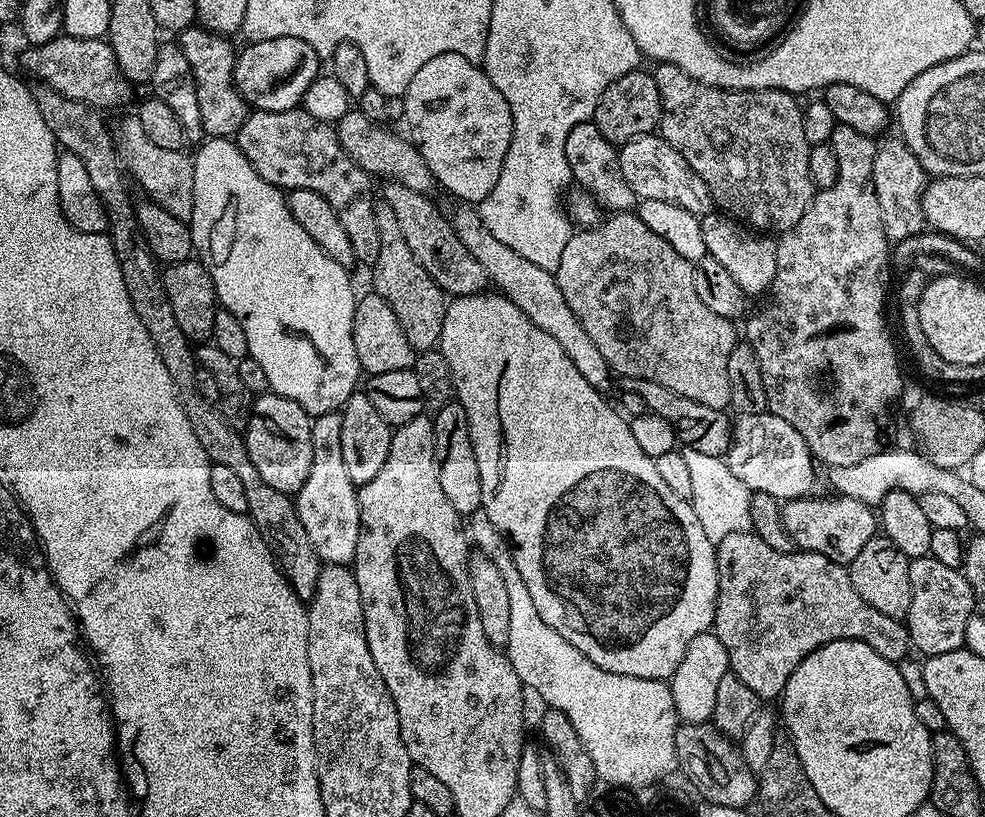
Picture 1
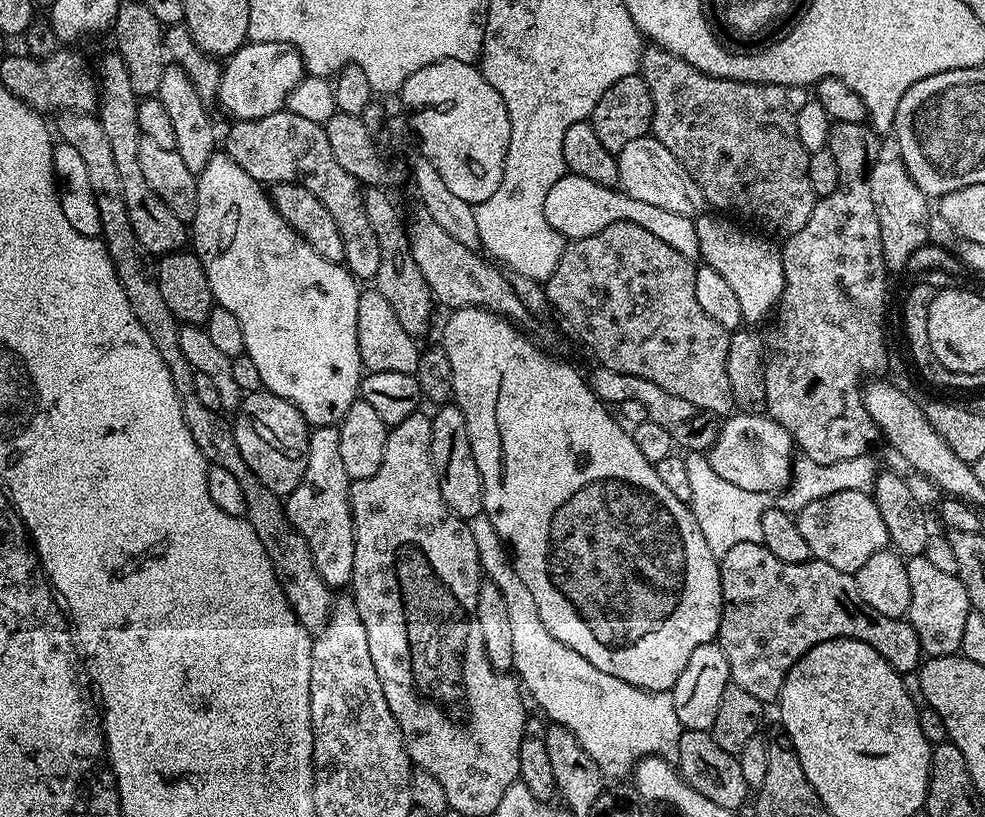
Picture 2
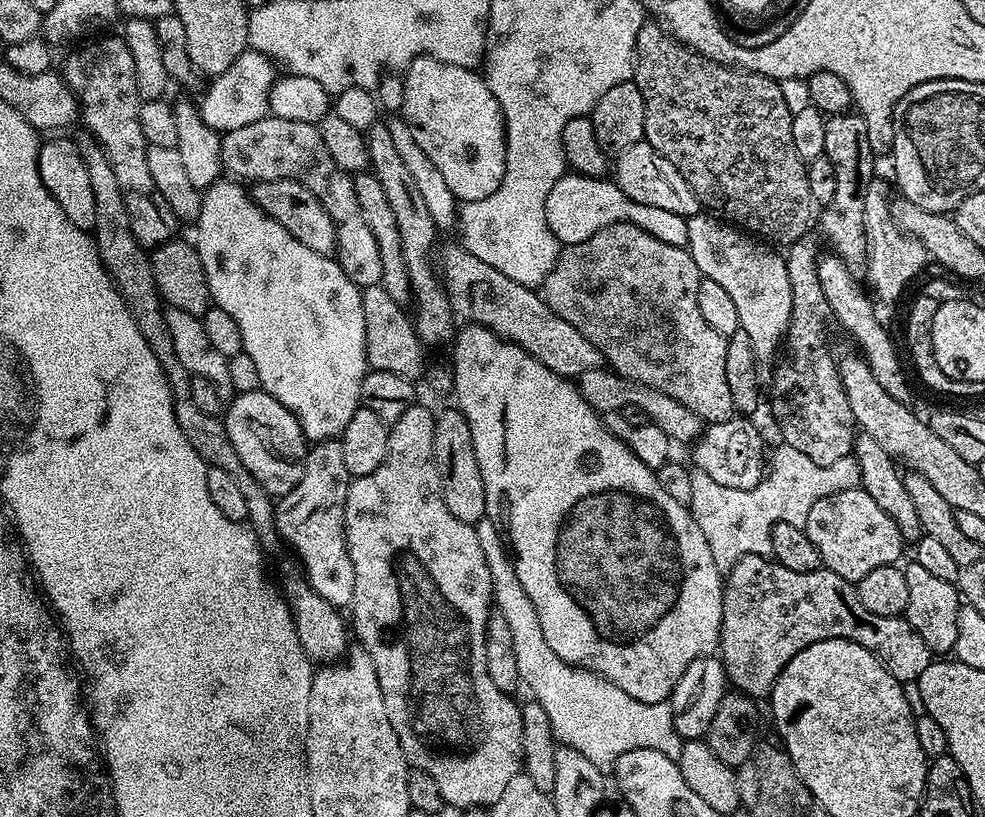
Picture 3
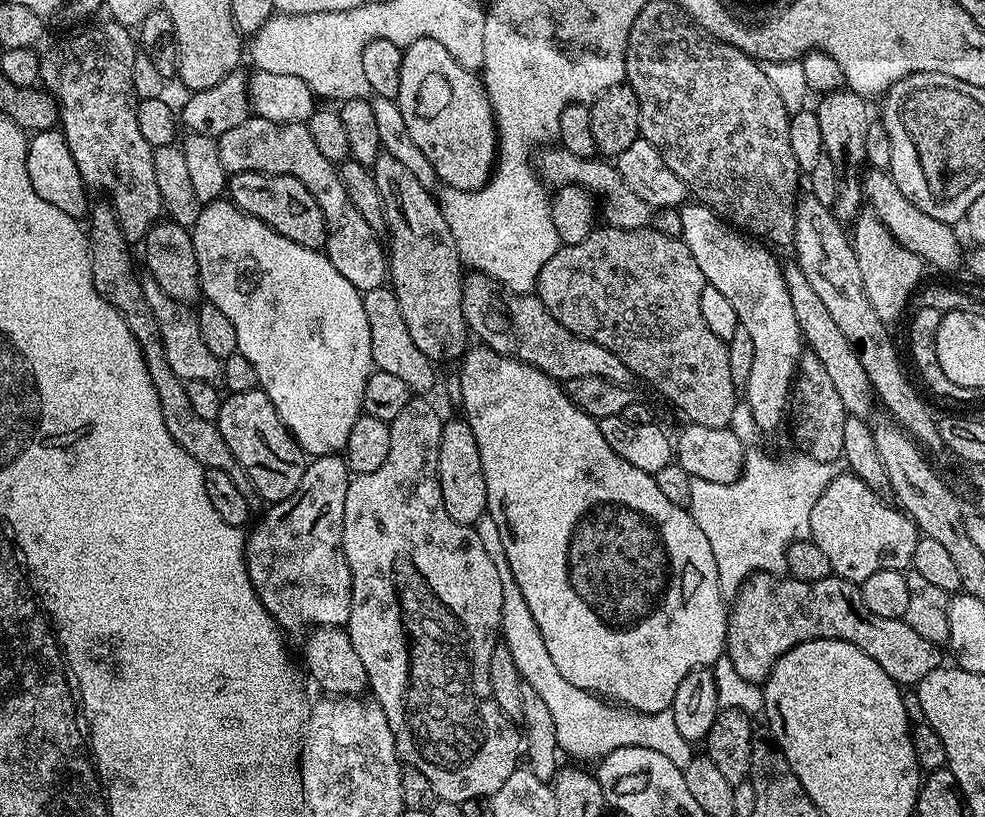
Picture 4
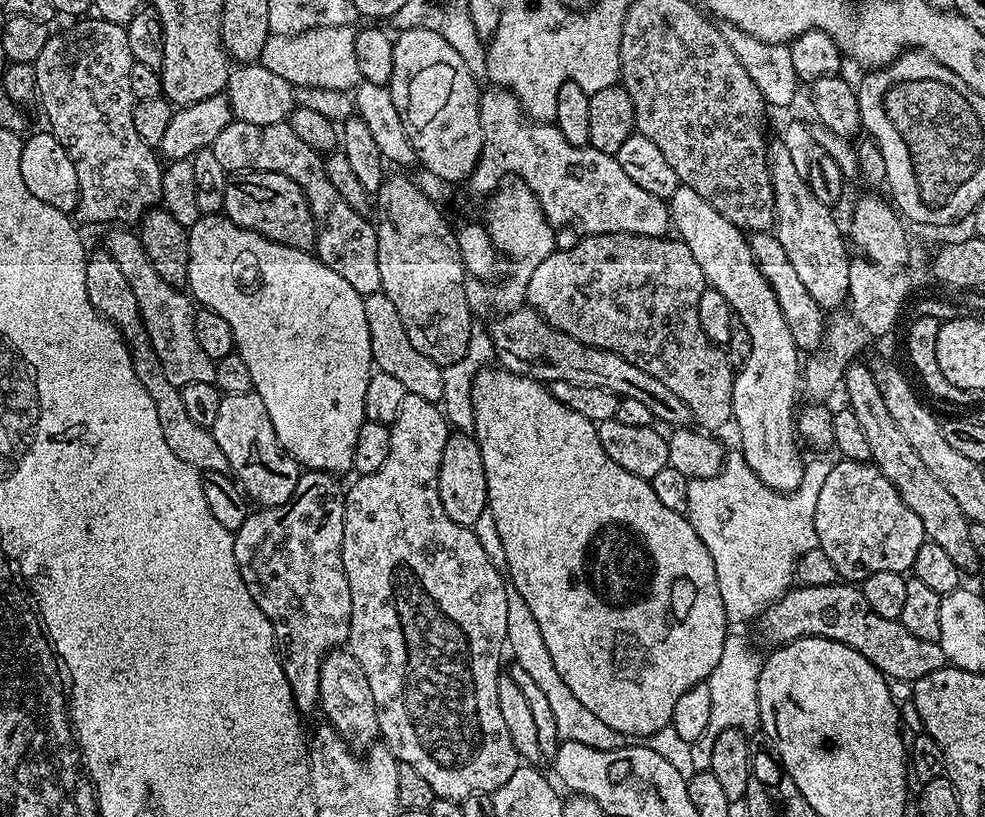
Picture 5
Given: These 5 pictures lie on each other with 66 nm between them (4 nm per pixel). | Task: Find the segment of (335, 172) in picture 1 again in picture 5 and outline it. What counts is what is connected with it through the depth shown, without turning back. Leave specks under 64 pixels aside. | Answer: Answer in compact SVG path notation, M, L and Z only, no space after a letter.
M233 118L214 138L212 143L214 158L229 173L237 172L277 172L286 174L306 194L306 202L310 202L310 214L314 214L316 223L316 247L314 255L318 257L334 274L346 278L360 296L369 296L381 291L382 277L378 270L378 236L377 225L358 210L350 210L342 194L334 190L330 178L326 178L324 156L315 148L306 146L298 134L294 134L291 123L258 126L250 122L242 122Z

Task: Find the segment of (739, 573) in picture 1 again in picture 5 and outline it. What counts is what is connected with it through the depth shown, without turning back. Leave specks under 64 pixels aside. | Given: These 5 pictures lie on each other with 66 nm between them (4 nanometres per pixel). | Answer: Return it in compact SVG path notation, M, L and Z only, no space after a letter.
M837 582L830 586L810 586L809 588L793 586L781 600L774 602L764 611L764 615L759 617L759 624L761 634L772 646L789 644L791 640L801 640L804 636L821 636L830 638L834 642L842 642L858 650L862 658L869 660L884 677L892 682L895 680L915 682L918 678L926 678L926 674L934 674L934 670L948 664L946 654L942 654L942 646L939 642L918 638L910 634L910 630L906 630L906 626L902 626L899 620L887 620L874 614L874 610L870 610L870 602L866 602L863 591L852 582Z

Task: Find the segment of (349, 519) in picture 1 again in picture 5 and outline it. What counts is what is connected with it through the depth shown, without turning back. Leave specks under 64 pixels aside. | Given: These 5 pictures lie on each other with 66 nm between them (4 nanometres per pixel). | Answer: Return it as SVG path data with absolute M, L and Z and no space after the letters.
M308 470L294 486L294 494L286 504L249 511L246 522L234 534L234 558L250 590L250 598L258 602L262 614L270 618L280 653L280 665L290 682L296 711L307 714L320 703L320 667L329 652L347 641L350 630L350 582L342 566L342 526L344 525L345 489L331 472Z

